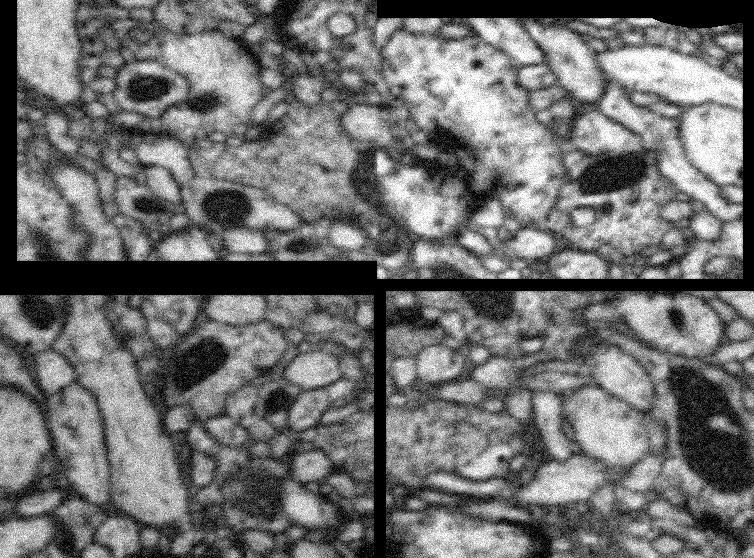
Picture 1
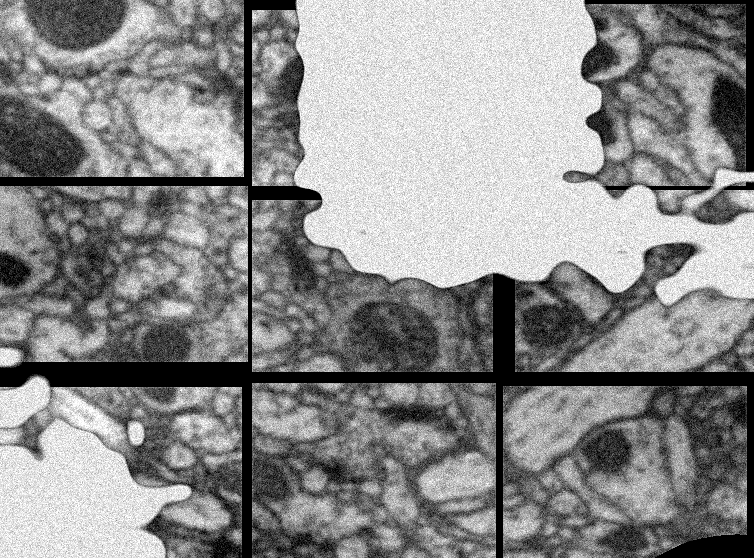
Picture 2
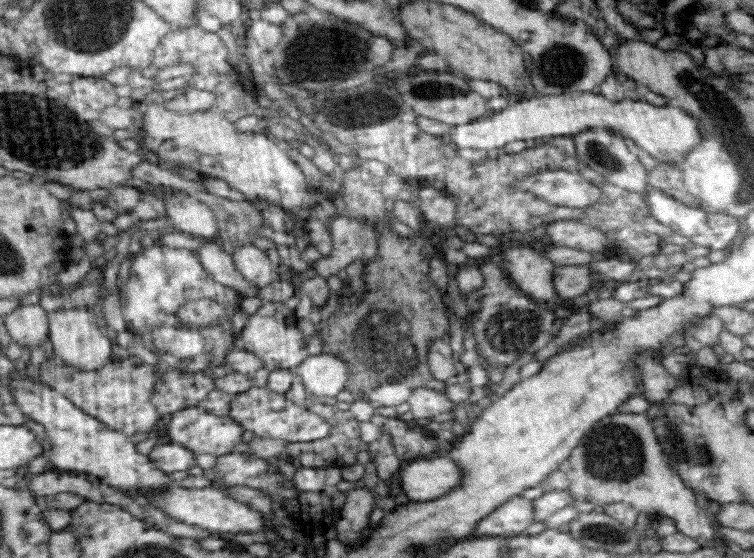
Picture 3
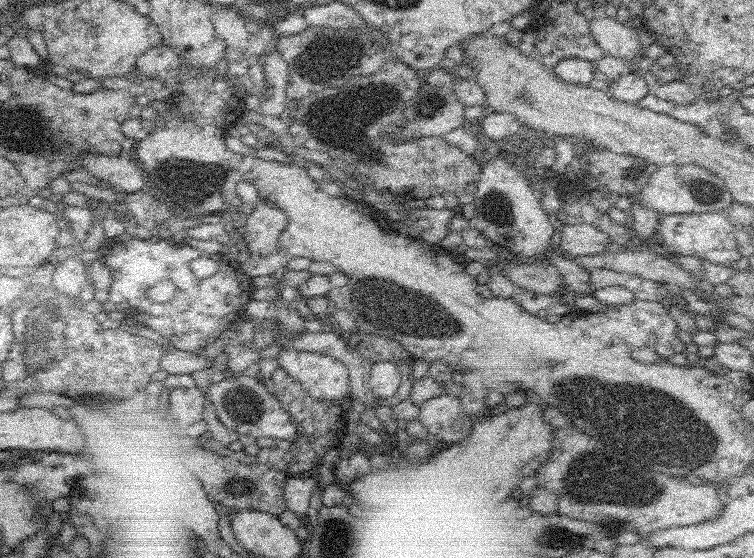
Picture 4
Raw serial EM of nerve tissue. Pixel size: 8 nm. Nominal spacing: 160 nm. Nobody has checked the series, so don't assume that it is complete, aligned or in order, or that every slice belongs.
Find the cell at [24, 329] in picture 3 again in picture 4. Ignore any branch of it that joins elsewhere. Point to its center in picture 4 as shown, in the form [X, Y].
[0, 291]

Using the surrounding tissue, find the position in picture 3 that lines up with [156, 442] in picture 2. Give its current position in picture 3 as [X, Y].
[159, 442]

